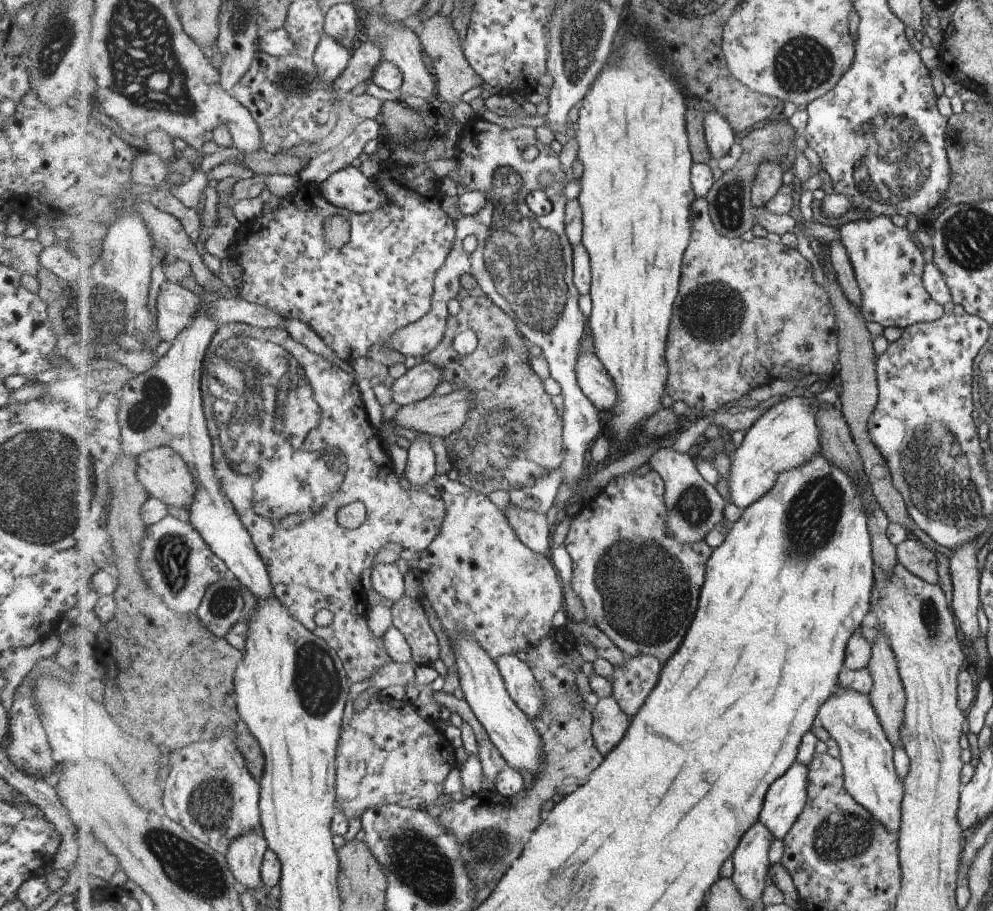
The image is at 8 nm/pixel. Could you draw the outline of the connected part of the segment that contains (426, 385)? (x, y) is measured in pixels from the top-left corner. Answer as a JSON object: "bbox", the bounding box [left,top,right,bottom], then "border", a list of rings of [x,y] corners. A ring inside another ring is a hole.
{"bbox":[392,360,444,407],"border":[[[420,360],[392,388],[394,402],[401,407],[424,401],[444,380],[444,372],[432,362]]]}

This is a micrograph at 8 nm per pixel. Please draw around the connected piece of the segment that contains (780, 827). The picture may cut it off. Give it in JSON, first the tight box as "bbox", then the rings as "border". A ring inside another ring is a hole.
{"bbox":[759,760,809,840],"border":[[[797,760],[770,786],[759,817],[770,828],[774,839],[783,840],[805,810],[809,800],[808,776],[808,766]]]}

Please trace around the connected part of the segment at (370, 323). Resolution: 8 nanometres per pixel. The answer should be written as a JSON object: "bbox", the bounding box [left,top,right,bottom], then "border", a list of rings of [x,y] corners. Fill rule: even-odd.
{"bbox":[236,162,458,366],"border":[[[395,162],[393,164],[386,163],[383,170],[380,171],[380,178],[376,179],[376,183],[380,187],[386,188],[387,196],[389,196],[389,202],[374,211],[366,213],[354,213],[350,210],[336,207],[332,202],[327,200],[327,197],[321,192],[319,186],[315,184],[304,184],[299,187],[299,190],[294,195],[289,195],[287,198],[283,198],[280,201],[280,205],[275,209],[275,212],[271,212],[269,222],[267,224],[259,224],[255,222],[247,234],[245,242],[236,244],[237,250],[240,252],[240,258],[237,262],[242,268],[242,287],[240,288],[239,296],[243,297],[249,302],[266,306],[269,310],[275,311],[278,315],[283,316],[287,320],[300,320],[305,321],[313,330],[325,341],[325,344],[335,351],[335,354],[341,357],[343,360],[354,362],[359,360],[363,356],[368,356],[376,362],[380,362],[387,366],[393,366],[393,364],[403,364],[407,358],[402,355],[396,355],[390,353],[388,348],[388,340],[394,332],[401,330],[408,324],[415,323],[419,319],[422,319],[432,307],[434,302],[434,280],[438,275],[438,270],[446,263],[447,257],[453,250],[456,236],[458,234],[455,220],[451,220],[447,216],[447,212],[441,208],[441,197],[443,193],[439,191],[439,180],[435,172],[429,168],[429,164],[418,163],[413,166],[406,165],[401,162]],[[414,181],[416,194],[411,190],[410,184]],[[341,215],[349,220],[351,224],[351,240],[342,248],[335,248],[328,244],[324,237],[324,222],[332,216]]]}

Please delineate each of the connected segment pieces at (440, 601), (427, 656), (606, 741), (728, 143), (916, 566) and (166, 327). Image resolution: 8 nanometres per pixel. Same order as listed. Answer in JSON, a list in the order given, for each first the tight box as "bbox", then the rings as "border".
[{"bbox":[414,473,565,662],"border":[[[437,473],[434,480],[446,501],[446,519],[441,534],[422,554],[414,572],[418,593],[428,598],[450,642],[456,643],[471,633],[495,662],[503,655],[514,655],[521,650],[529,652],[553,630],[555,614],[565,610],[565,586],[559,572],[549,556],[535,552],[518,537],[508,518],[484,492],[462,483],[459,478],[451,480],[447,473]]]},{"bbox":[391,593,441,666],"border":[[[408,593],[394,603],[391,610],[394,626],[405,635],[412,648],[415,665],[431,666],[433,662],[437,662],[441,658],[439,640],[429,624],[418,593]]]},{"bbox":[592,696,631,757],"border":[[[613,696],[600,699],[592,710],[594,741],[597,748],[606,757],[627,734],[631,717],[623,712],[617,699]]]},{"bbox":[704,110,740,163],"border":[[[717,110],[707,112],[704,125],[713,163],[716,163],[731,152],[731,146],[738,142],[740,136],[736,134],[731,123]]]},{"bbox":[898,536,937,584],"border":[[[915,536],[898,544],[898,560],[901,561],[912,573],[923,577],[924,581],[931,584],[937,583],[937,571],[935,571],[934,551],[927,549],[923,542]]]},{"bbox":[157,280,202,344],"border":[[[165,280],[157,297],[157,325],[158,333],[163,342],[172,344],[176,338],[189,327],[191,317],[202,304],[197,294],[188,291],[183,286]]]}]

